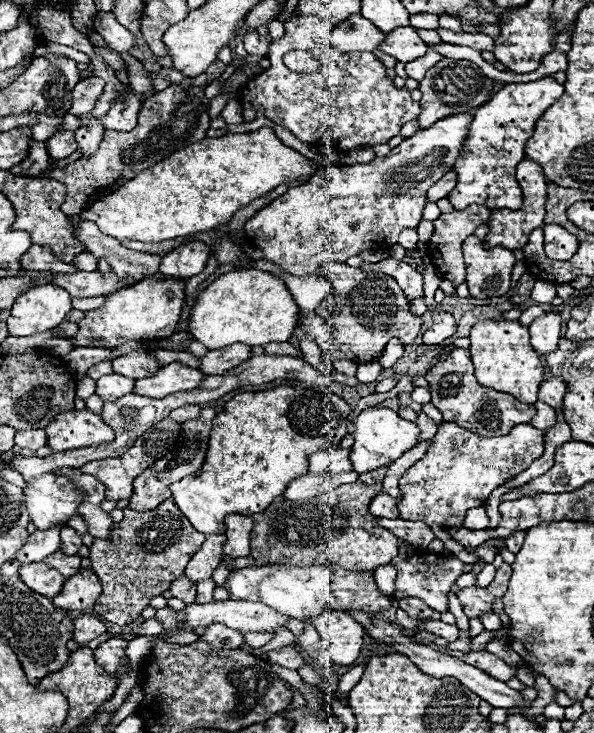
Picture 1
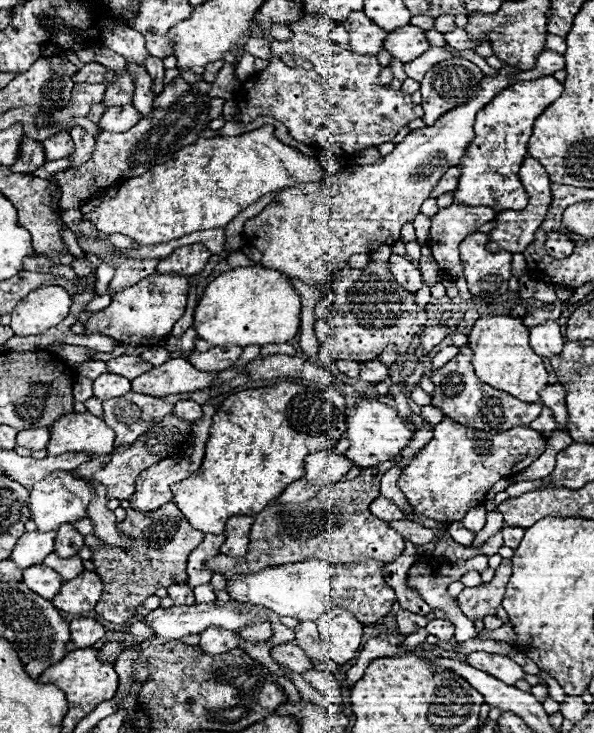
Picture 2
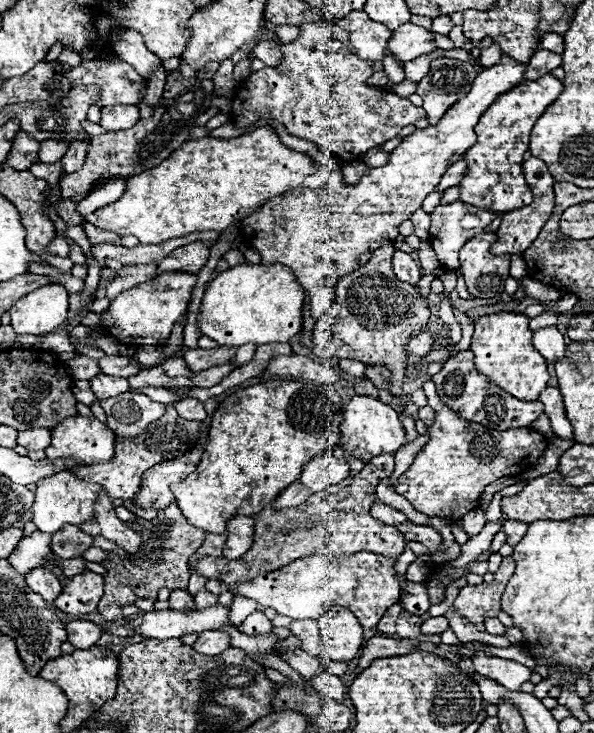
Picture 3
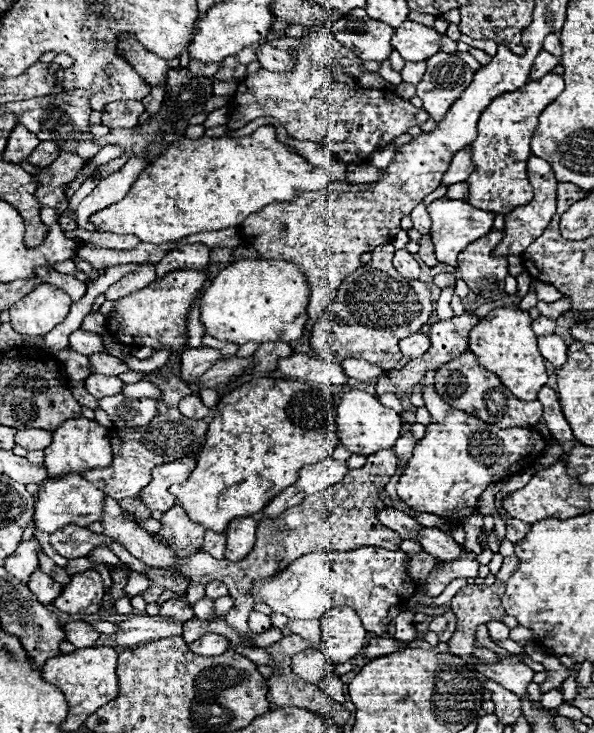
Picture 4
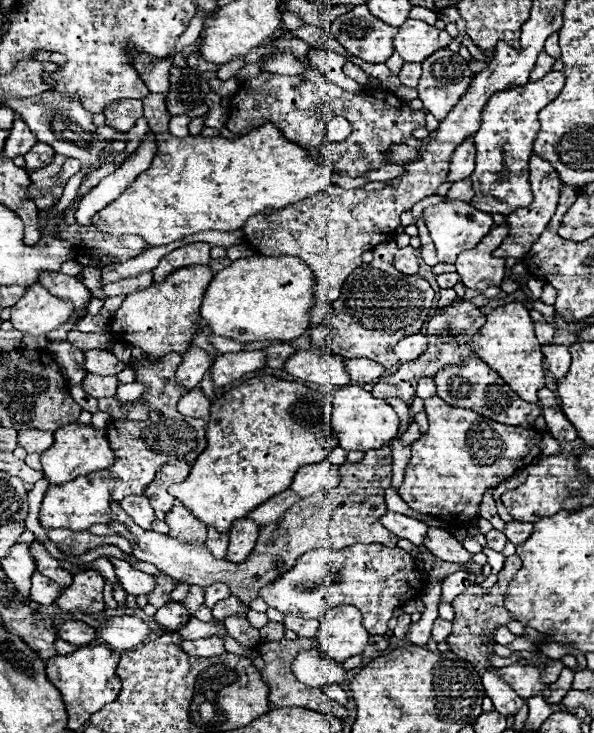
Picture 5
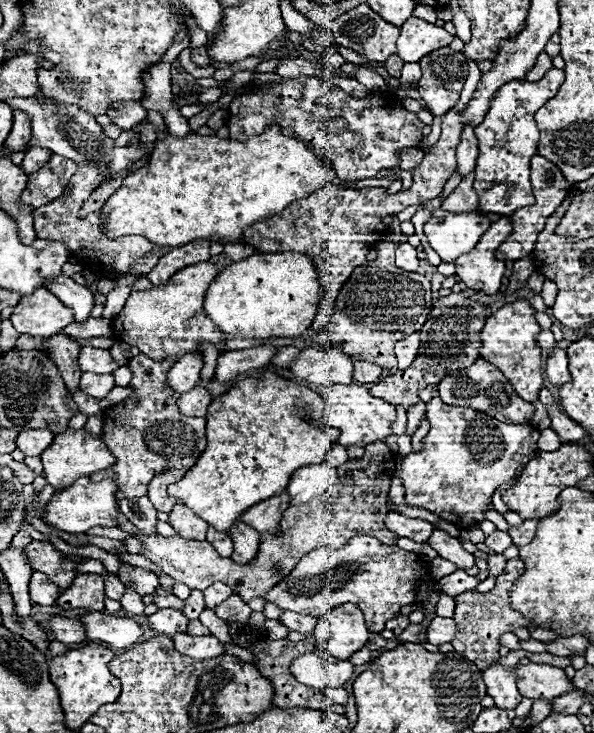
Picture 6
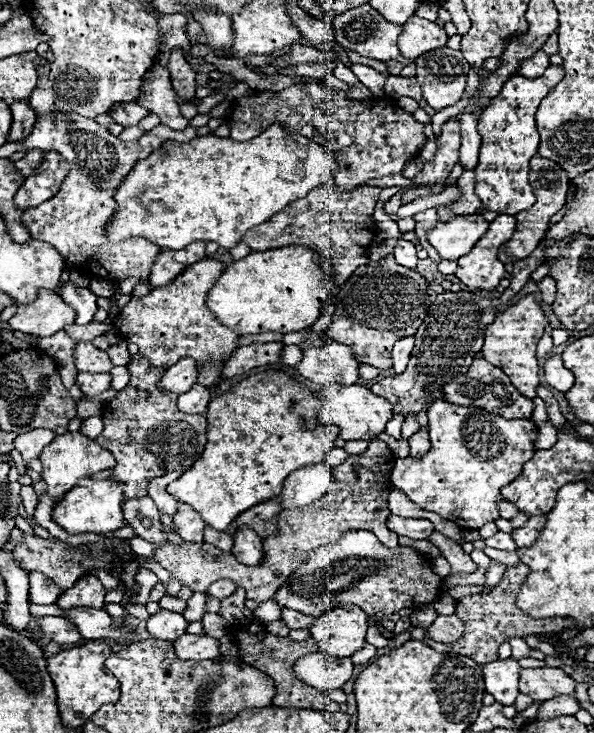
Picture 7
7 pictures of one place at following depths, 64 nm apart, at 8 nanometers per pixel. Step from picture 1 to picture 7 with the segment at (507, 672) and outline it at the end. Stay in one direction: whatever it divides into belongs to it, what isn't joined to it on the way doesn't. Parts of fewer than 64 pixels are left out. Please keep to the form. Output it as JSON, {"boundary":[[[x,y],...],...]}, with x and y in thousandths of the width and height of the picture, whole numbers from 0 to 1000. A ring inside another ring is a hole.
{"boundary":[[[889,911],[875,917],[875,944],[906,958],[949,947],[970,950],[970,930],[943,911]]]}

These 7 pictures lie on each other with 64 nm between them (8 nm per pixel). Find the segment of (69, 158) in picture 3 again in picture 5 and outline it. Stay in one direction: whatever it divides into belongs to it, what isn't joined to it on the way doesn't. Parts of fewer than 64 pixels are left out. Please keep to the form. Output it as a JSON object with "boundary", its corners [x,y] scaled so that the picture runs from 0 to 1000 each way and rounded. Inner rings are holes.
{"boundary":[[[94,210],[91,218],[51,237],[51,256],[44,267],[67,284],[84,284],[94,278],[94,267],[104,267],[111,248],[135,232],[135,221],[125,216],[111,216]]]}

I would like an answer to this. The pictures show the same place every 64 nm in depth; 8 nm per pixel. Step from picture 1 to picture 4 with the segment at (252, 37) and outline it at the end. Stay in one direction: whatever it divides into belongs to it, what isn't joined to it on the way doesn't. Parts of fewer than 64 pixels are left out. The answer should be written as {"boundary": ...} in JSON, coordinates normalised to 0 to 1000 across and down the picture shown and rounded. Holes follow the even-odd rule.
{"boundary":[[[471,52],[441,60],[434,68],[434,85],[455,98],[488,98],[497,87],[492,78],[492,55]]]}

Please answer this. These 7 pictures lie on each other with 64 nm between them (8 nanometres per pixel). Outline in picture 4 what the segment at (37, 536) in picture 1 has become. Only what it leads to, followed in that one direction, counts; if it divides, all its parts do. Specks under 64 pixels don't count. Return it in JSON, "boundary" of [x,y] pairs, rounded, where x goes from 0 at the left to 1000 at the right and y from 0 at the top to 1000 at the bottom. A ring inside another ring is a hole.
{"boundary":[[[61,734],[34,739],[27,753],[17,761],[7,764],[7,772],[10,772],[13,783],[24,786],[30,794],[44,797],[51,783],[57,778],[64,778],[64,750],[67,750],[67,742],[64,742]]]}

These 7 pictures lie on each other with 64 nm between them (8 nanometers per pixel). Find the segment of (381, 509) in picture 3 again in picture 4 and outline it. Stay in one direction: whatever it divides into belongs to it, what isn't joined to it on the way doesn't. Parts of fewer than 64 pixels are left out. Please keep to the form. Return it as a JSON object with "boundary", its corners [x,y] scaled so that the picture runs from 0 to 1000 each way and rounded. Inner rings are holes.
{"boundary":[[[653,690],[643,698],[636,698],[636,709],[650,720],[663,723],[677,737],[704,737],[704,723],[710,723],[710,715],[704,715],[694,704]]]}

